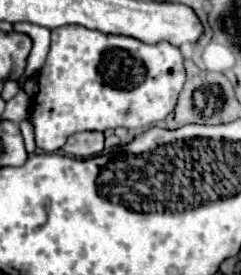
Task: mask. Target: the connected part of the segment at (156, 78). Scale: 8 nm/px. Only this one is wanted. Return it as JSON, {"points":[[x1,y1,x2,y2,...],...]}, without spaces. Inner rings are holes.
{"points":[[80,25,54,29,48,59,38,73,38,95,32,97,32,111,28,115,34,127,36,147,52,153,62,149,66,139,78,131,106,131,116,127,138,129,154,125,176,109,184,81,186,71,182,53,168,41,148,45,132,37,106,35]]}

